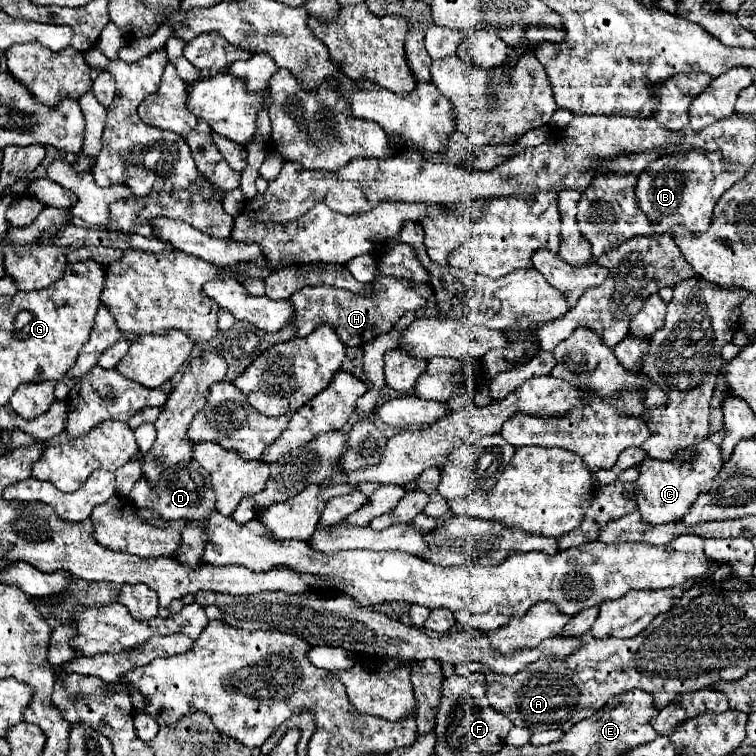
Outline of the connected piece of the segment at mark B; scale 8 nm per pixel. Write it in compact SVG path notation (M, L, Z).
M698 148L684 154L666 154L650 162L638 176L636 198L652 224L662 224L664 228L684 224L692 232L706 232L716 200L744 176L744 168L720 160L720 152L700 152Z

